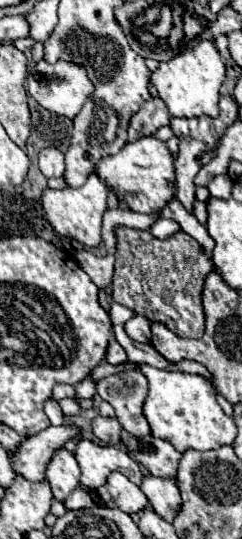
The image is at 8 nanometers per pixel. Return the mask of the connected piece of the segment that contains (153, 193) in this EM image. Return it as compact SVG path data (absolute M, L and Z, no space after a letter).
M144 136L136 142L128 142L118 154L102 158L96 166L96 174L106 182L106 186L116 190L118 200L126 202L132 212L154 214L176 196L174 154L168 150L166 142L156 136Z

